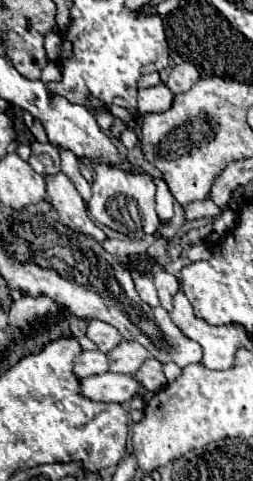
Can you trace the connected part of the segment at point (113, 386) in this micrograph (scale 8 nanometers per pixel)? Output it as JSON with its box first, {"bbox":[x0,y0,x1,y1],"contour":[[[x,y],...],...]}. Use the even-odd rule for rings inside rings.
{"bbox":[81,372,139,402],"contour":[[[105,372],[101,376],[89,376],[81,380],[81,396],[93,402],[129,402],[139,392],[139,382],[133,376],[121,376]]]}

